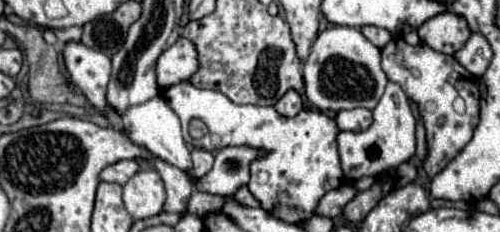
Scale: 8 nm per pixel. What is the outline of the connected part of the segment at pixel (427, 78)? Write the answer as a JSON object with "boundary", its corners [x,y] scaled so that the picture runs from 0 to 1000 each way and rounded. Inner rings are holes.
{"boundary":[[[800,159],[784,168],[764,211],[764,297],[772,306],[776,341],[804,366],[808,401],[836,453],[836,478],[852,539],[852,625],[856,625],[856,668],[844,694],[844,720],[860,763],[868,763],[928,642],[928,625],[940,608],[956,539],[956,435],[960,435],[956,349],[928,289],[920,289],[920,272],[908,246],[876,228],[844,185],[824,203],[808,168],[800,177]],[[912,418],[928,418],[932,444],[928,496],[912,487],[904,461]]]}

